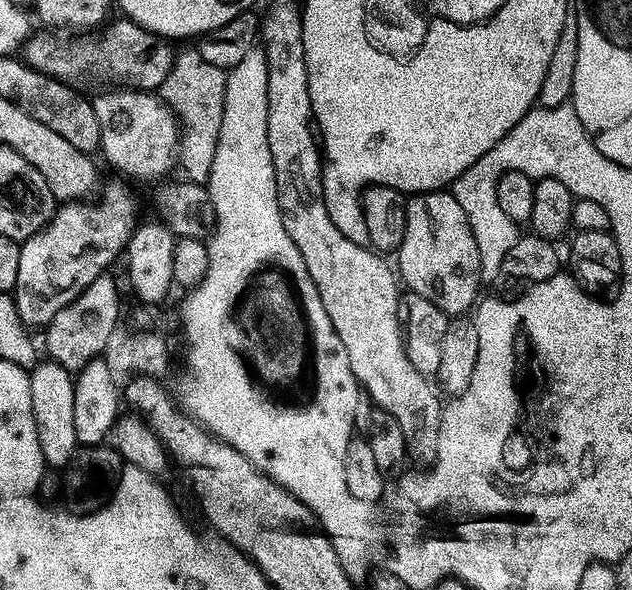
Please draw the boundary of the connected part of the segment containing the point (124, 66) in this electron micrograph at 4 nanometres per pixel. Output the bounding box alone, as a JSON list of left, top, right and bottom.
[21,17,177,93]

